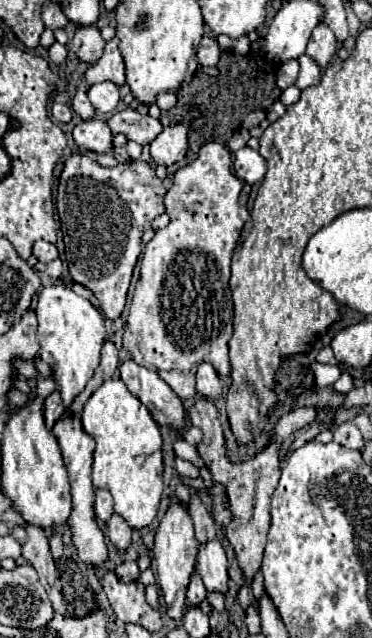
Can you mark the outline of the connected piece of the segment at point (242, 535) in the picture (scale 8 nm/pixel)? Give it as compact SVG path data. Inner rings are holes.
M199 398L193 404L193 408L189 410L191 424L199 426L203 430L203 440L197 444L197 450L199 450L201 458L205 460L205 466L213 474L213 482L223 484L225 494L229 496L231 522L227 526L227 540L235 550L235 556L239 560L239 566L241 566L247 582L253 580L255 572L261 566L263 550L265 550L265 542L267 542L267 532L271 528L269 504L271 504L273 490L275 490L275 486L279 482L279 476L281 476L281 458L279 458L281 444L293 432L299 432L301 428L307 428L311 422L315 422L317 412L319 412L317 408L297 408L293 412L281 416L273 426L273 442L271 444L261 448L261 452L257 452L251 460L231 462L227 458L227 446L225 446L223 428L221 428L221 422L219 422L219 410L215 408L215 404L211 400L207 400L207 398Z

